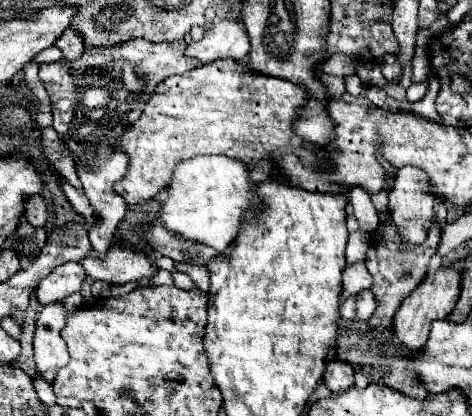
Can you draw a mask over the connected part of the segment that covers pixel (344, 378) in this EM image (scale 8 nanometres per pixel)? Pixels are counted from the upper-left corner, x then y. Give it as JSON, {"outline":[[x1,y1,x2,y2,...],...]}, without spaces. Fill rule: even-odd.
{"outline":[[329,361,325,375,323,375,323,383,337,395,341,391,347,391,349,387,353,387,353,367,341,361]]}

